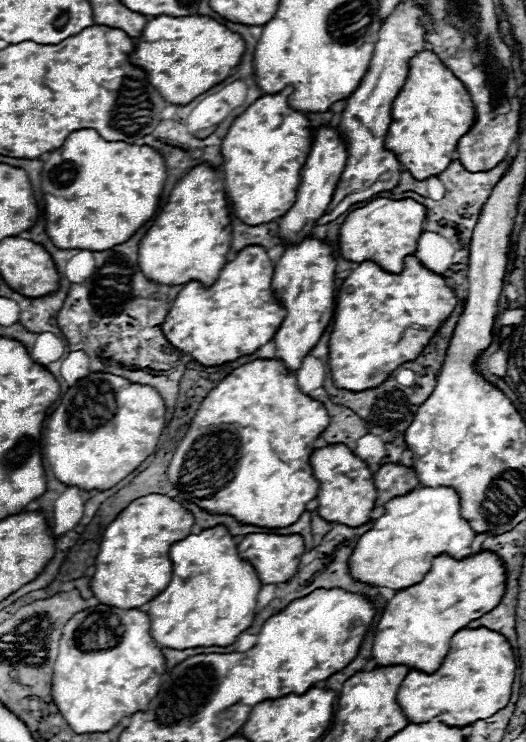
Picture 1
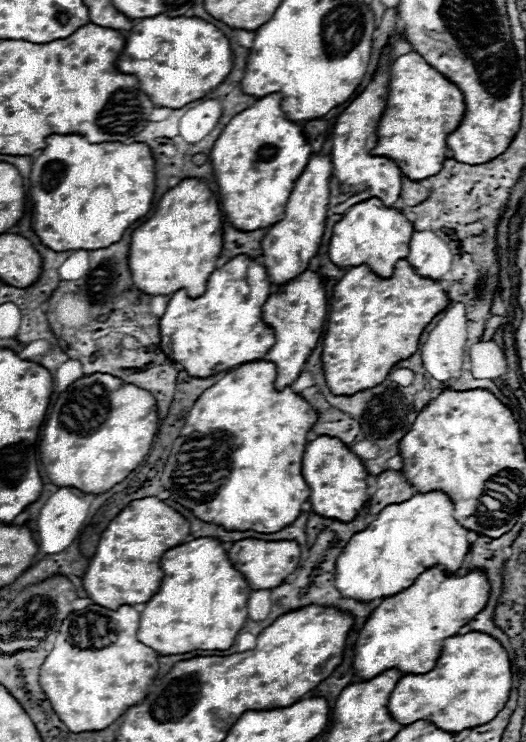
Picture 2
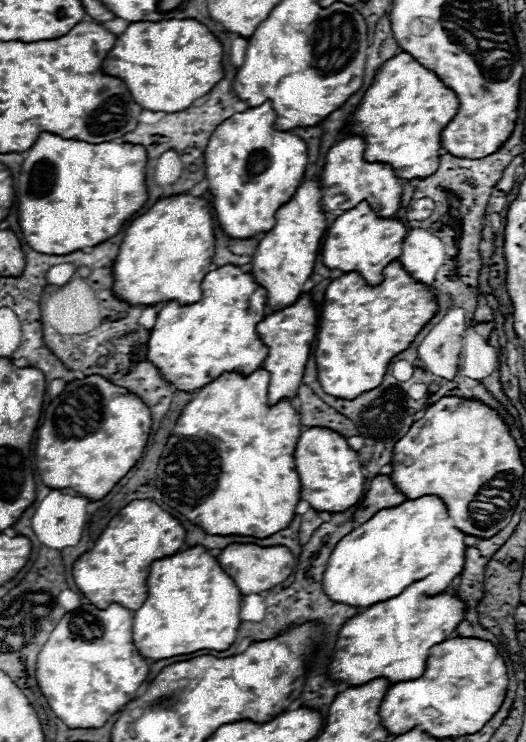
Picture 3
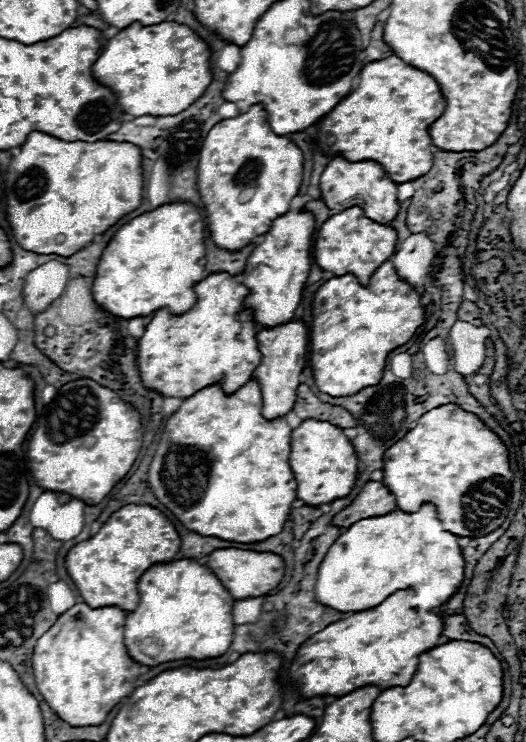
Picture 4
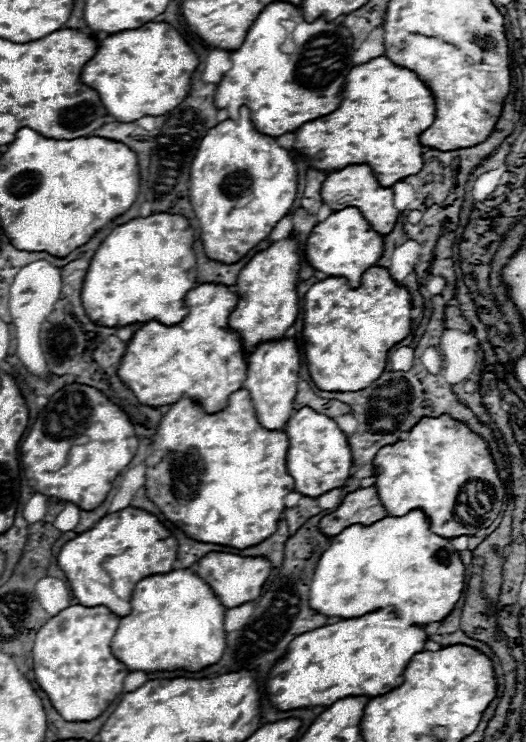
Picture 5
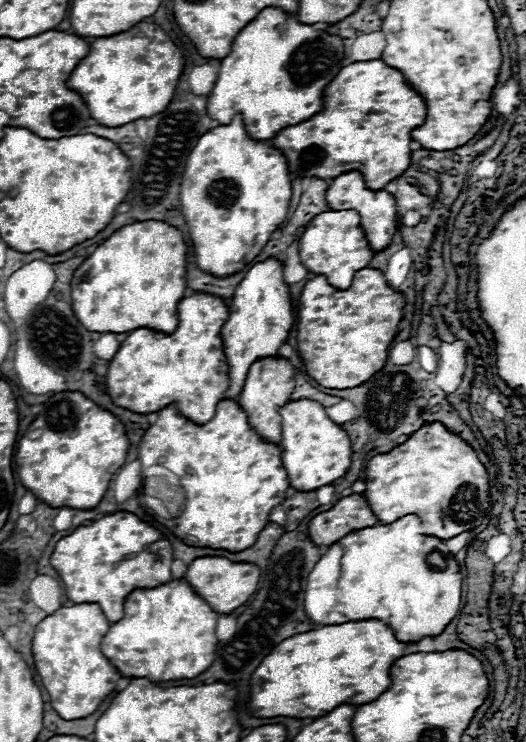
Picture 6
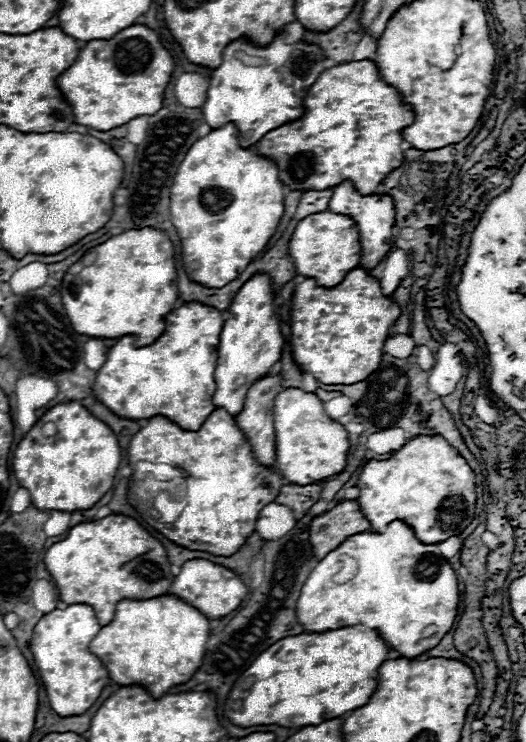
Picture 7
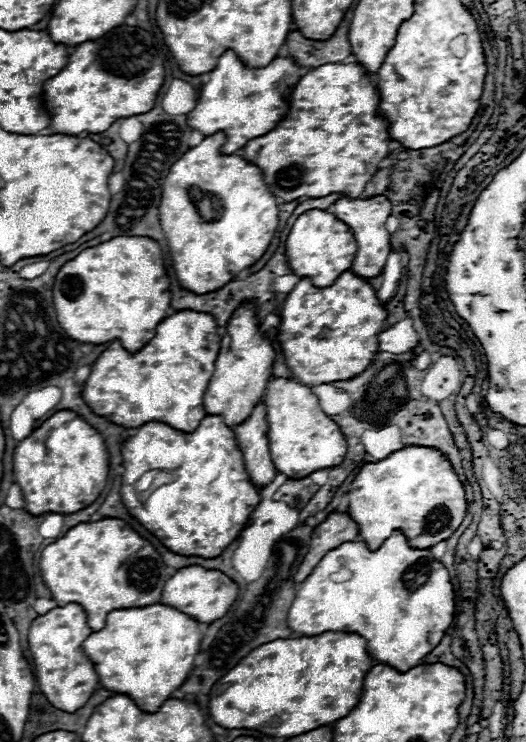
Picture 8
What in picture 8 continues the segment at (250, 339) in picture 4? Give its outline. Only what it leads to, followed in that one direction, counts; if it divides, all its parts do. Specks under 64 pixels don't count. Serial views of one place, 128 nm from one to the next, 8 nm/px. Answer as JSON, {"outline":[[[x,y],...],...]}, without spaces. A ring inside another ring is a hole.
{"outline":[[[176,312],[164,318],[156,326],[156,336],[134,354],[114,340],[94,362],[82,398],[96,414],[126,428],[158,420],[176,430],[194,432],[208,414],[202,400],[218,350],[220,330],[212,316],[204,316],[204,312]]]}

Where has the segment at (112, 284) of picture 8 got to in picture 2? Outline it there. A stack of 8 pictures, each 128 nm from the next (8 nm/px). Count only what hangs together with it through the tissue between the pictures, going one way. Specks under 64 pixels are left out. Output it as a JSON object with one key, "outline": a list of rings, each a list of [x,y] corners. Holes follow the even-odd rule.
{"outline":[[[184,178],[162,196],[154,216],[132,234],[128,264],[134,284],[150,296],[174,294],[182,288],[192,298],[202,296],[224,246],[222,222],[216,194],[202,180]]]}

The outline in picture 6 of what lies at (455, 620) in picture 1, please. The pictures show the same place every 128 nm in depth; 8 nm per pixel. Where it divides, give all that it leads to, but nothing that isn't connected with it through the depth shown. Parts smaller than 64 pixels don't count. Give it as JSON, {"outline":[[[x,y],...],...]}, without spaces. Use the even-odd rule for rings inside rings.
{"outline":[[[358,620],[302,632],[280,642],[256,668],[250,680],[254,716],[318,718],[340,704],[368,704],[390,688],[392,664],[410,652],[412,642],[400,642],[382,620]]]}

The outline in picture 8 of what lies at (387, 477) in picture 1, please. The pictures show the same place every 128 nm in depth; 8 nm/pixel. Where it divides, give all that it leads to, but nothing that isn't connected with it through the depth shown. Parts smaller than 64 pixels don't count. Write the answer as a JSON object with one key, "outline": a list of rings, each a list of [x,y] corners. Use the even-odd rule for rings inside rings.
{"outline":[[[348,512],[328,514],[328,518],[314,528],[312,540],[310,540],[310,550],[308,550],[304,562],[300,564],[294,580],[302,582],[314,570],[314,566],[324,558],[326,552],[338,548],[344,542],[352,542],[358,536],[358,532],[360,532],[360,528],[348,516]]]}

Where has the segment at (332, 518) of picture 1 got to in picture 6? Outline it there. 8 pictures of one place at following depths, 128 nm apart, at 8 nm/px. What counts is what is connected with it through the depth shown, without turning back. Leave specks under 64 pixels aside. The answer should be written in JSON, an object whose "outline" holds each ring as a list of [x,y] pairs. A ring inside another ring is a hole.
{"outline":[[[290,400],[280,408],[282,416],[282,464],[286,468],[292,488],[308,492],[308,488],[322,488],[342,478],[350,468],[350,438],[348,434],[334,424],[324,406],[314,400]]]}

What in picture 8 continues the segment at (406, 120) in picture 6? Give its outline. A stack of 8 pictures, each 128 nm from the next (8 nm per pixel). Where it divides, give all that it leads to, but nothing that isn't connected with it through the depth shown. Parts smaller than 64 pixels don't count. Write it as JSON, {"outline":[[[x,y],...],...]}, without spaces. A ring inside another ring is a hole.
{"outline":[[[324,64],[310,70],[290,94],[290,110],[268,134],[250,140],[242,148],[242,156],[254,162],[262,174],[270,192],[282,200],[292,202],[300,196],[322,198],[334,192],[342,192],[350,198],[358,198],[370,178],[380,170],[380,162],[390,154],[390,134],[388,120],[376,116],[380,104],[380,92],[376,88],[374,76],[366,72],[362,64]]]}

